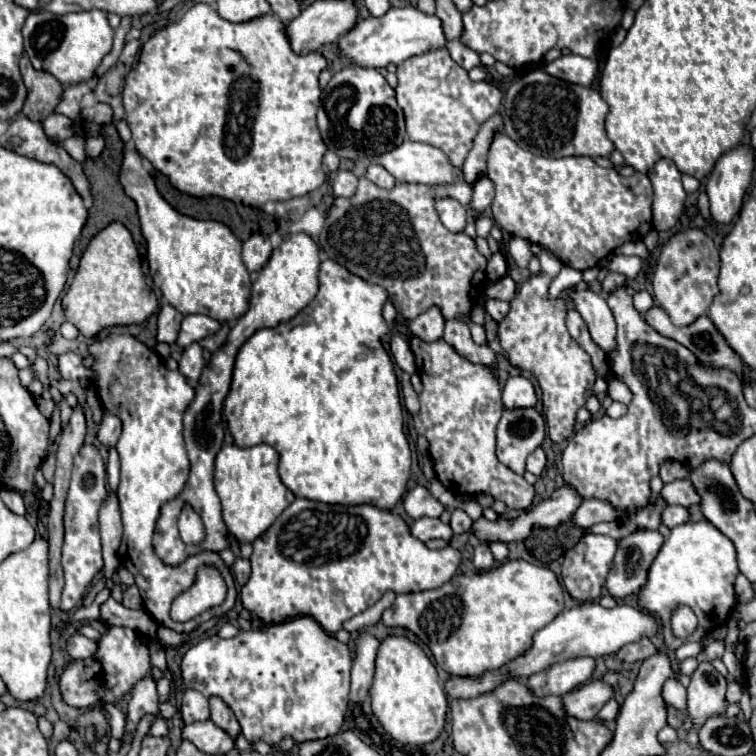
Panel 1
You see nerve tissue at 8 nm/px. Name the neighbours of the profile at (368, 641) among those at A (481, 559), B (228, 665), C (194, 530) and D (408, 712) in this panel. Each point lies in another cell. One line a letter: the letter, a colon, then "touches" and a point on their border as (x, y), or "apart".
A: apart
B: touches (350, 679)
C: apart
D: touches (374, 670)

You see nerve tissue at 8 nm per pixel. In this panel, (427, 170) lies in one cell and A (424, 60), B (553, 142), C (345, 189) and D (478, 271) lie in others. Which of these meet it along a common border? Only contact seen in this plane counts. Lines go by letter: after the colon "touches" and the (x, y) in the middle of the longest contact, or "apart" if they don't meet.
A: touches (437, 148)
B: apart
C: apart
D: touches (415, 182)

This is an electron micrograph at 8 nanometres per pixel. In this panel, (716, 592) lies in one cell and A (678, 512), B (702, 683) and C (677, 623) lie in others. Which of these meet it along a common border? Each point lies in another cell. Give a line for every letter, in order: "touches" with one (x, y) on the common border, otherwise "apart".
A: touches (680, 524)
B: apart
C: touches (695, 616)

